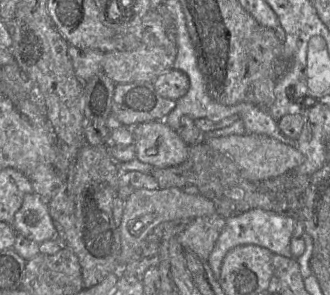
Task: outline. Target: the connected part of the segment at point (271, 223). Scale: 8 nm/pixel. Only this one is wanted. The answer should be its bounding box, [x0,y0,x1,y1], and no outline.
[208,208,296,279]

